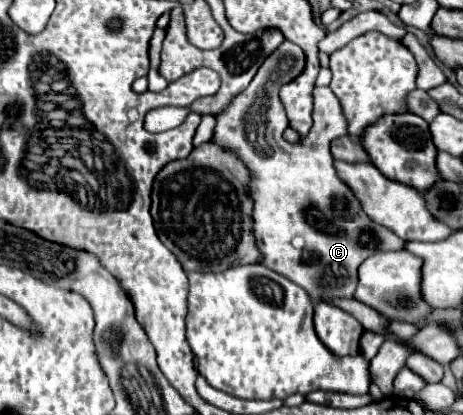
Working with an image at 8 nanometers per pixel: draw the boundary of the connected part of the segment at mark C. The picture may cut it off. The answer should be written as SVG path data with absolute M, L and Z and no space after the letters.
M286 40L260 66L264 74L254 78L244 92L234 96L232 102L216 114L216 128L212 116L202 116L194 134L194 146L212 138L210 142L232 152L248 166L248 186L254 202L254 240L262 254L260 264L304 288L312 302L352 298L358 284L356 270L362 260L380 250L402 250L404 240L392 230L372 222L352 190L340 182L334 172L330 140L348 134L348 120L330 88L314 90L314 124L310 132L298 142L284 140L288 118L280 104L278 90L282 84L294 80L290 66L296 64L296 60L292 62L290 56L302 56L302 48Z

